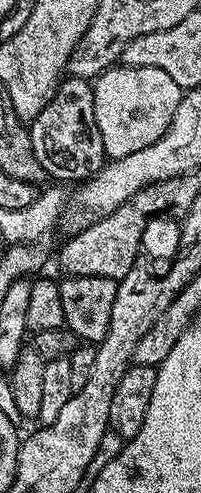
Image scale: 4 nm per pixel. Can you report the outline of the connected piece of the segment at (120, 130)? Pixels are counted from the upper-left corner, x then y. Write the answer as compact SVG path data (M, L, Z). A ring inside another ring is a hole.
M115 65L93 79L96 128L100 128L100 140L104 140L107 159L132 156L140 148L156 144L172 124L176 108L184 91L160 68Z

